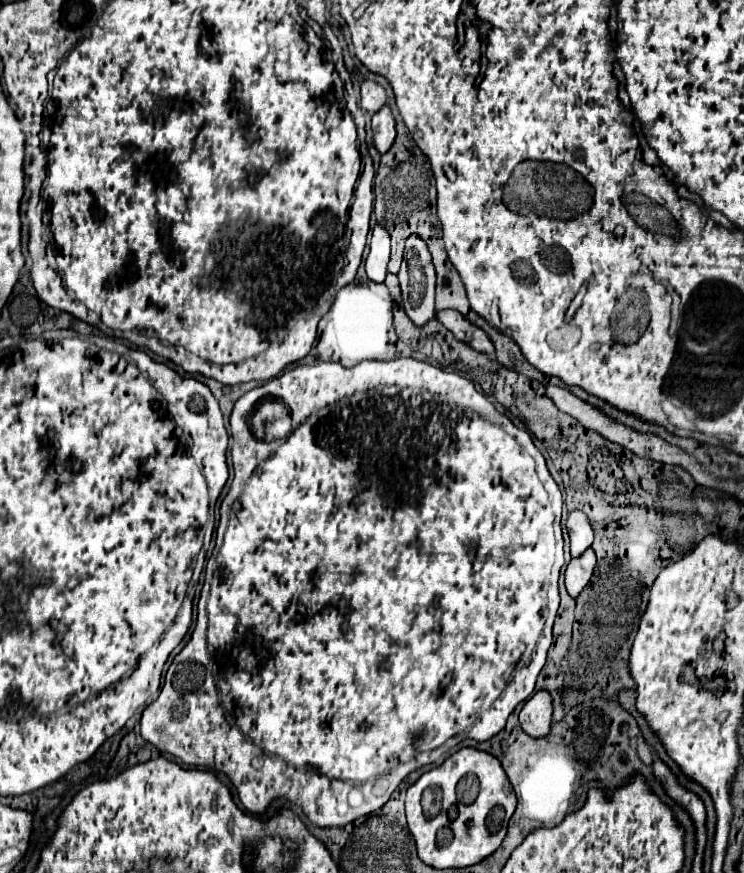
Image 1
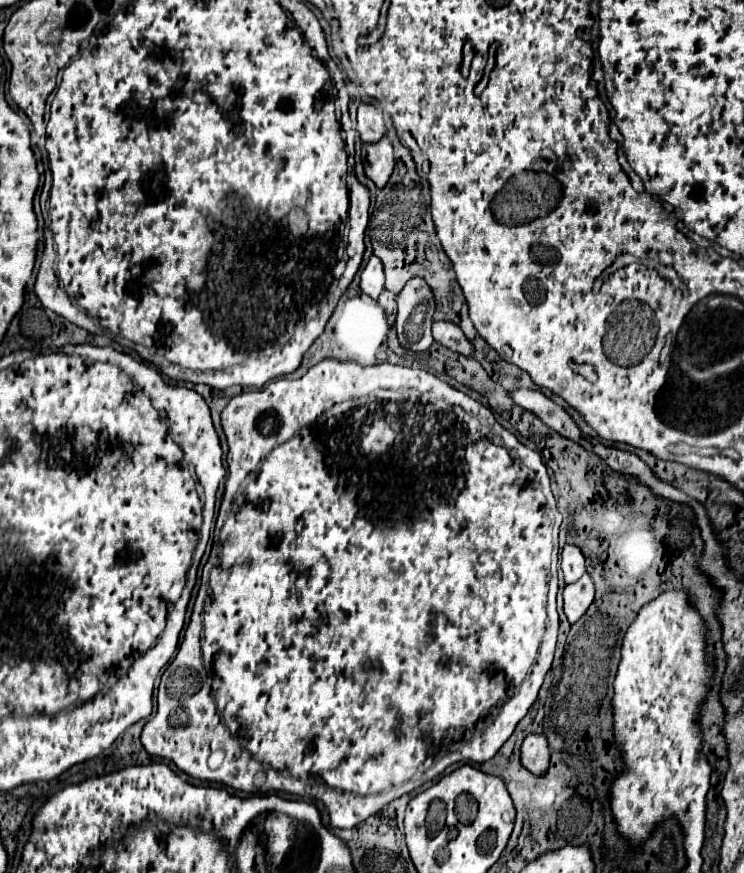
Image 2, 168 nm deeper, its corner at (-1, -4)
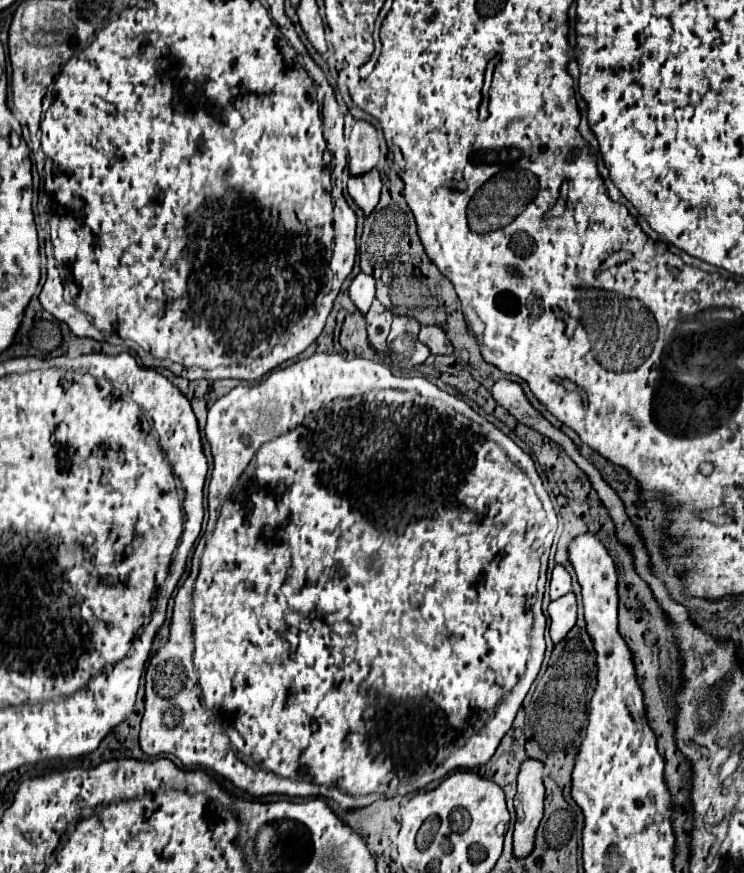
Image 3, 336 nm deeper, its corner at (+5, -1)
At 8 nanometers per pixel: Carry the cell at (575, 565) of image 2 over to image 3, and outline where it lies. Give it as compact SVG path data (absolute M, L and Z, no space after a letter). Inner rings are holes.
M555 565L553 577L551 577L551 601L567 595L569 591L571 591L571 577L569 577L569 573L561 565Z

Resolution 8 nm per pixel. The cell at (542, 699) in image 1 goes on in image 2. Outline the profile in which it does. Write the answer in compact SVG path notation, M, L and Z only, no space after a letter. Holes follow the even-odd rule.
M527 734L521 746L521 764L533 774L543 774L549 766L549 750L543 734Z

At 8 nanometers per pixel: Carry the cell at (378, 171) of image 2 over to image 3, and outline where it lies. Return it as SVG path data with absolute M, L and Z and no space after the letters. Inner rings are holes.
M373 169L371 173L367 173L367 177L359 177L359 181L349 181L347 191L349 191L351 199L357 203L357 207L363 209L365 217L369 217L369 213L375 209L375 205L379 201L379 193L381 193L379 171Z

